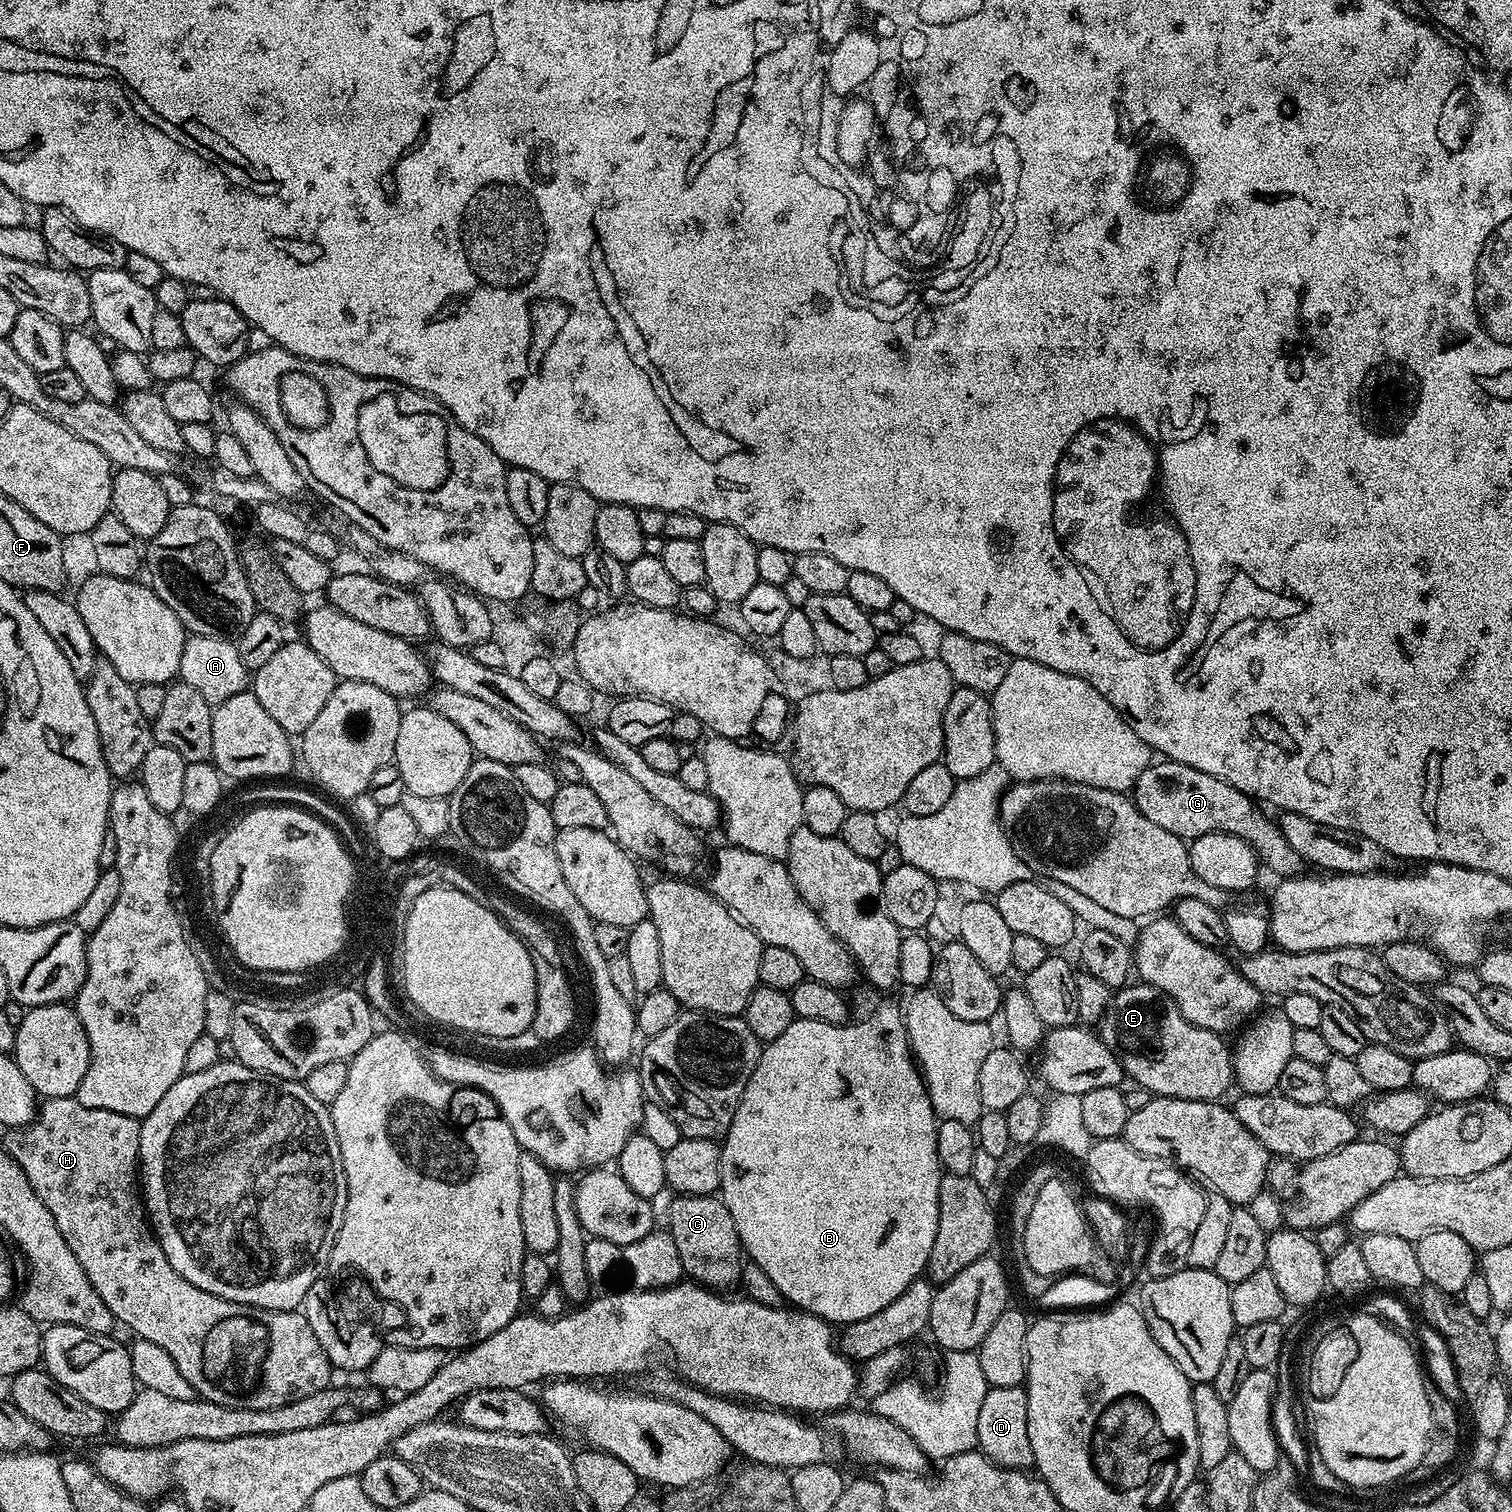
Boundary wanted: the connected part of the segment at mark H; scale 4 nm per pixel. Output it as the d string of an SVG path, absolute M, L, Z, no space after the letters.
M71 1096L62 1098L48 1098L39 1105L36 1119L25 1124L23 1128L9 1128L3 1134L2 1146L22 1166L22 1174L26 1174L26 1179L30 1181L30 1186L34 1186L34 1194L42 1198L42 1206L54 1214L54 1222L58 1225L58 1230L62 1230L62 1238L66 1238L66 1246L74 1250L74 1258L86 1270L86 1278L98 1290L98 1298L110 1306L110 1310L115 1314L117 1321L121 1325L125 1324L130 1331L139 1339L146 1342L154 1342L154 1346L162 1346L170 1358L174 1358L174 1366L182 1370L182 1378L194 1386L197 1397L201 1400L209 1400L219 1406L241 1408L242 1410L274 1410L275 1407L286 1406L288 1403L298 1402L299 1399L307 1398L312 1394L317 1394L323 1388L329 1387L333 1383L332 1375L334 1369L331 1362L326 1358L326 1350L314 1338L314 1330L310 1330L310 1322L306 1319L303 1311L293 1310L291 1312L271 1312L265 1308L255 1308L249 1304L239 1304L230 1302L226 1298L218 1298L206 1290L198 1290L174 1266L170 1266L170 1258L162 1250L160 1241L154 1235L154 1229L146 1215L146 1205L142 1199L142 1188L138 1183L138 1165L140 1163L140 1125L141 1121L134 1116L126 1114L114 1114L114 1110L94 1110L90 1106L82 1106Z

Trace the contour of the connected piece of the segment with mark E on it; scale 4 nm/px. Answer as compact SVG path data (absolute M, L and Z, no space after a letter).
M1132 982L1127 986L1119 989L1113 995L1110 1006L1104 1011L1104 1017L1100 1019L1098 1025L1098 1035L1100 1041L1105 1044L1118 1058L1118 1062L1124 1067L1124 1075L1133 1085L1146 1089L1152 1096L1169 1096L1170 1098L1186 1098L1187 1100L1215 1100L1221 1099L1220 1095L1227 1090L1228 1087L1232 1088L1234 1084L1233 1069L1232 1069L1232 1055L1229 1045L1224 1045L1225 1037L1218 1032L1211 1032L1202 1026L1194 1026L1194 1022L1190 1022L1187 1018L1180 1013L1176 1003L1173 1000L1159 992L1154 986L1145 984L1143 982Z

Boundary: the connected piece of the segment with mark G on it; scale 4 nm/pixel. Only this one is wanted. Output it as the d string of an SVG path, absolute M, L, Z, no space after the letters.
M1167 758L1159 762L1153 762L1146 770L1142 770L1135 788L1130 792L1136 809L1146 814L1150 822L1162 826L1162 830L1170 830L1170 834L1185 842L1215 832L1234 834L1256 851L1257 861L1263 867L1265 864L1276 878L1291 878L1305 871L1303 858L1291 848L1290 842L1286 842L1277 821L1273 817L1271 820L1264 813L1267 811L1252 797L1222 782L1222 778L1214 778L1214 774L1202 774L1202 770L1194 770L1194 766L1179 764Z

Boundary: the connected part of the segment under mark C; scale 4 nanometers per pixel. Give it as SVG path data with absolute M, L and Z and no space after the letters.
M677 1195L675 1199L668 1212L666 1228L674 1238L674 1246L678 1246L684 1276L706 1288L728 1290L732 1283L739 1281L742 1271L742 1249L730 1210L726 1210L724 1201L715 1195Z

